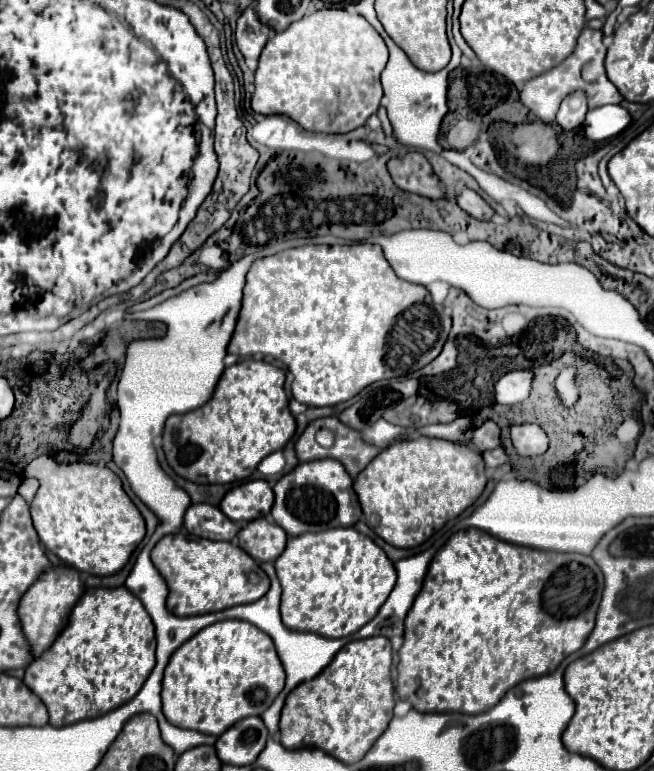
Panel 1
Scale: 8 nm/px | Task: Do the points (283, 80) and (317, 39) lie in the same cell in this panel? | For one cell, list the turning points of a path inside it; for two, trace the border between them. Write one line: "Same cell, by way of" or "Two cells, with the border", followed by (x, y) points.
Same cell, by way of (283, 78), (291, 69)

